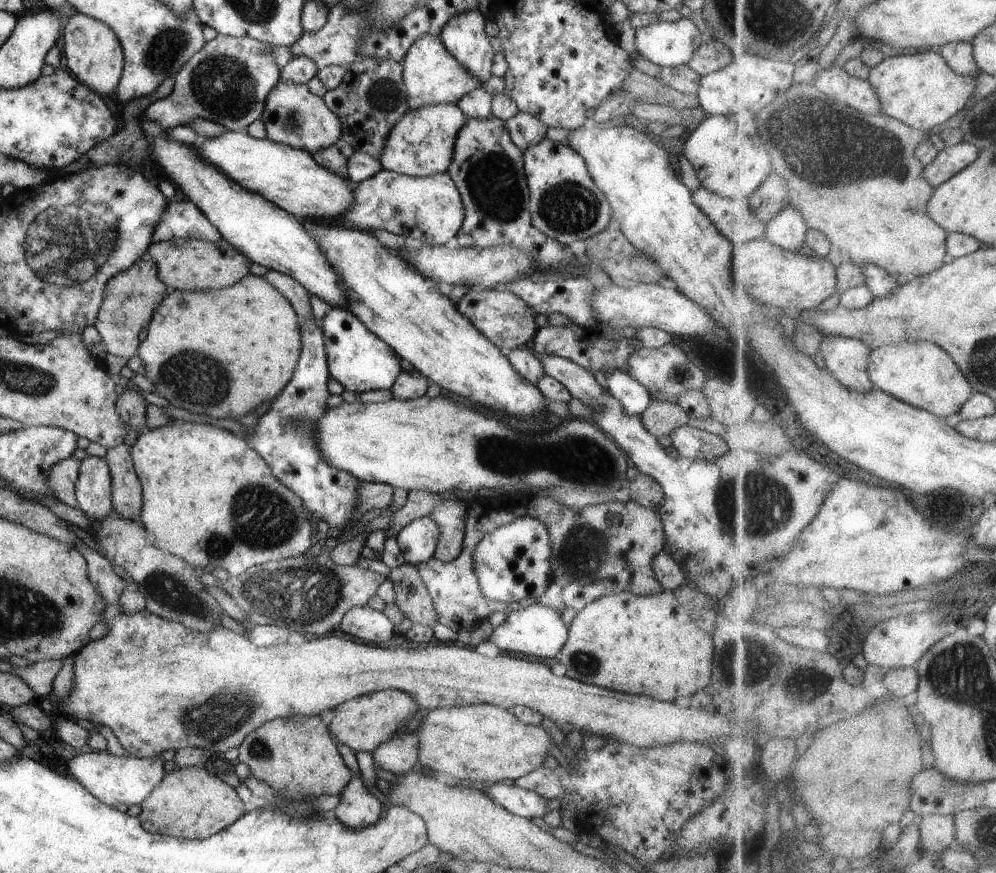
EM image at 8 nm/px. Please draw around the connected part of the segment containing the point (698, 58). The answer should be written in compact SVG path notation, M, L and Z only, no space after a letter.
M720 40L702 43L695 51L687 65L700 76L719 71L732 60L733 52Z

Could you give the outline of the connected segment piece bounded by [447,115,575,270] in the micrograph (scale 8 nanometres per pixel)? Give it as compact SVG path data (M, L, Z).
M494 115L487 119L468 117L455 136L454 154L447 170L452 178L464 205L465 215L457 239L462 247L485 249L495 246L511 246L526 251L544 267L560 269L574 258L569 246L548 238L531 223L529 215L529 188L523 169L523 152L512 142L506 123Z

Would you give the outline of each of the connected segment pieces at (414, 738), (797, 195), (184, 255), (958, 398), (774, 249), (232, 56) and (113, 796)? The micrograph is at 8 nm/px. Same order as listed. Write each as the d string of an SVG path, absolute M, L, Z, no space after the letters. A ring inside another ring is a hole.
M398 733L388 742L378 746L372 753L373 760L395 776L404 774L413 769L419 761L419 744L419 736L416 733Z
M813 82L809 84L796 84L787 95L780 96L778 100L775 100L768 108L765 108L758 114L758 119L764 131L766 142L771 150L771 155L774 158L776 170L790 184L792 204L802 211L804 218L809 222L811 228L825 232L833 242L834 247L839 248L846 258L852 259L857 263L868 263L885 268L893 275L898 274L900 279L934 274L941 268L944 268L944 265L948 264L951 260L948 246L950 232L948 232L947 228L940 226L932 218L929 211L929 204L937 188L924 176L924 169L927 165L917 155L920 144L928 139L928 134L932 134L931 132L914 128L903 120L887 115L885 112L879 115L869 115L860 112L844 101L828 96L828 93L820 90L820 87ZM868 128L874 128L874 132L870 136L868 136Z
M223 238L216 243L198 239L151 243L145 256L157 264L161 281L175 291L205 291L229 287L251 273L251 260Z
M906 341L873 349L871 356L871 377L876 389L882 389L895 397L908 401L921 409L946 417L959 414L962 407L971 400L976 392L971 380L964 374L956 359L939 344L932 341Z
M768 238L738 243L733 248L731 275L738 290L747 289L764 304L788 313L804 314L815 311L822 302L839 292L839 272L836 264L820 255L807 256L800 251L789 251Z
M216 36L176 72L172 92L150 104L140 117L144 121L159 122L167 129L190 125L196 119L206 119L221 124L228 131L246 133L251 122L261 120L268 93L281 81L281 66L276 62L273 50L270 43L252 37Z
M86 749L80 750L78 755L66 760L66 763L68 774L72 778L74 776L76 781L92 793L92 796L111 807L120 802L124 802L128 807L132 804L141 804L156 785L160 784L166 773L166 762L160 757L127 757Z

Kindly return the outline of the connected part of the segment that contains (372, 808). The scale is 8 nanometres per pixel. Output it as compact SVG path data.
M360 776L353 778L339 795L340 802L334 810L339 823L351 829L377 823L384 805L366 788Z

